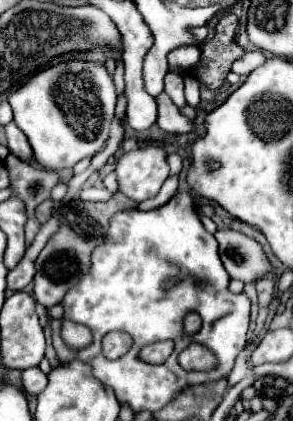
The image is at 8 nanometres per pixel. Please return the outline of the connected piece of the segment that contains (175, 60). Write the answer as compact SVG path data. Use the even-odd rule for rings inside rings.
M197 46L176 48L168 54L167 58L169 69L181 74L185 74L187 70L191 70L191 66L195 68L199 64L199 60L201 60Z

